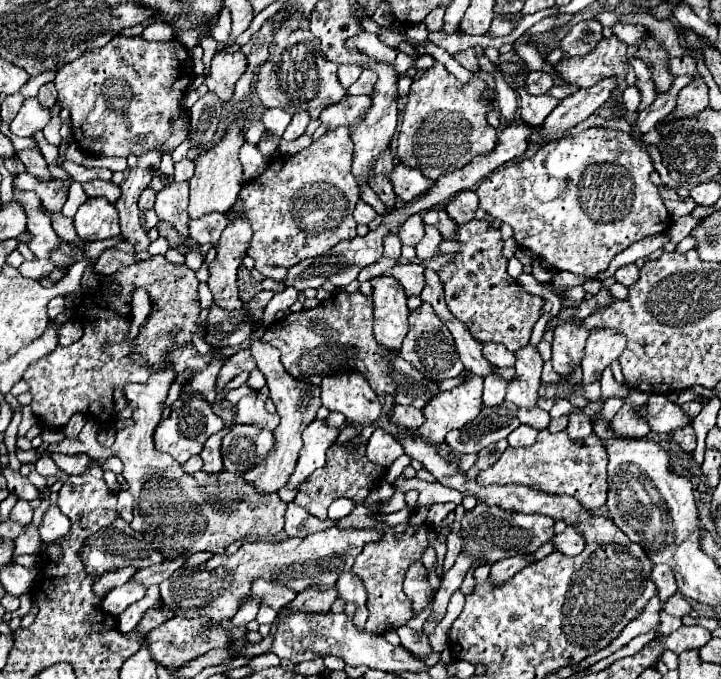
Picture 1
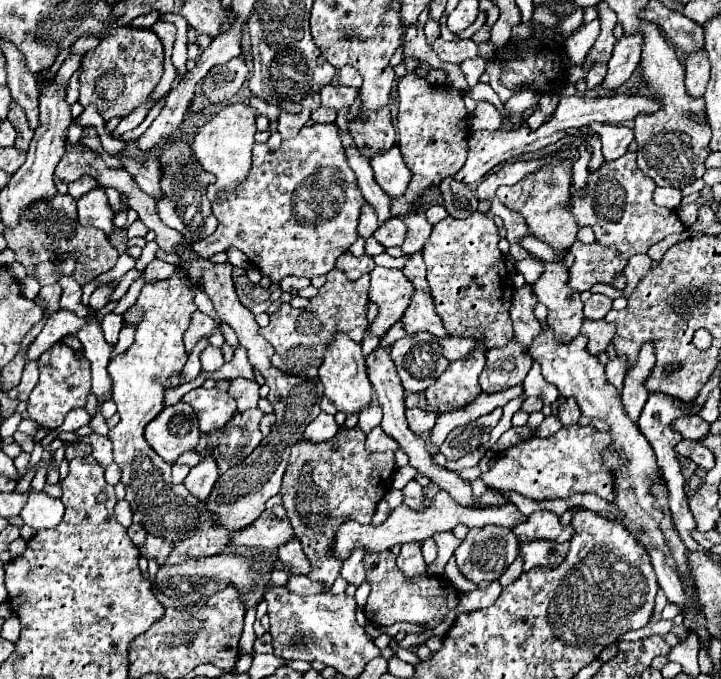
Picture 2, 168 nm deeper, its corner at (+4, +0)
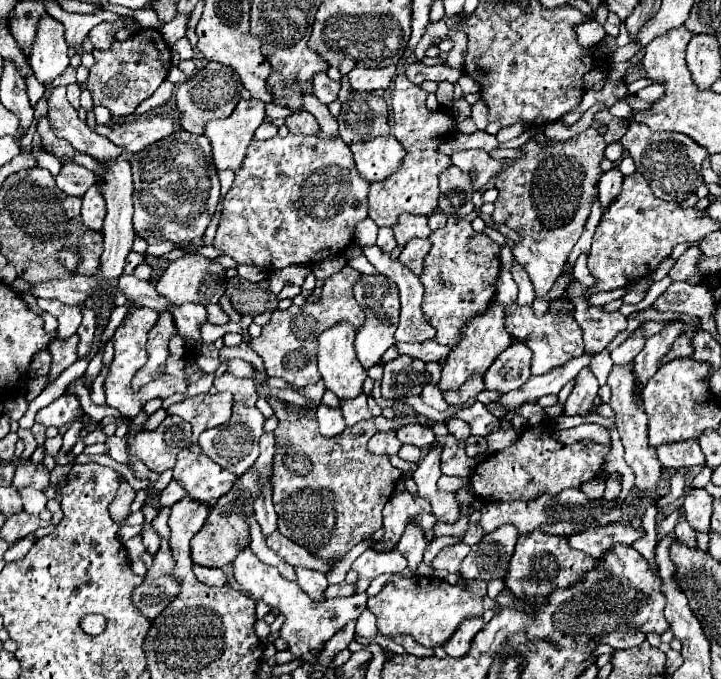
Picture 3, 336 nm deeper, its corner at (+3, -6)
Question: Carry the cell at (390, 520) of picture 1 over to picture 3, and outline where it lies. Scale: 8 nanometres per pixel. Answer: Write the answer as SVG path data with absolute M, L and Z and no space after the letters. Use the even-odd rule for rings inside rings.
M295 568L297 572L297 584L301 590L313 598L313 600L325 600L325 590L327 590L327 578L321 572L313 572L307 568Z

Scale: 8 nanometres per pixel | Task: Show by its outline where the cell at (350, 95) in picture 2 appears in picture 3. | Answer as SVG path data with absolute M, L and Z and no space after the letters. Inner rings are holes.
M319 72L313 76L313 94L323 102L323 104L329 104L337 98L339 94L339 82L331 80L325 72Z

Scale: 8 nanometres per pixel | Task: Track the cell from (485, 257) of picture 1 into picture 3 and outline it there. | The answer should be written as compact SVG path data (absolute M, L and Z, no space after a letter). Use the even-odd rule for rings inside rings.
M449 216L447 224L431 232L433 248L423 262L423 272L419 276L425 294L423 294L423 316L437 330L437 342L443 346L457 344L461 328L477 312L483 312L495 296L495 280L499 276L499 250L489 236L477 234L471 228L471 222L459 216Z

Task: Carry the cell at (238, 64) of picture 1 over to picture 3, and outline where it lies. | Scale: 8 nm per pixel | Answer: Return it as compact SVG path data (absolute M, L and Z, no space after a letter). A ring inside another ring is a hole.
M209 62L205 68L201 68L195 76L187 78L183 84L177 86L177 110L181 114L181 128L191 134L203 134L205 124L213 118L227 118L235 104L241 100L243 84L237 80L237 74L233 68L223 66L219 62Z

